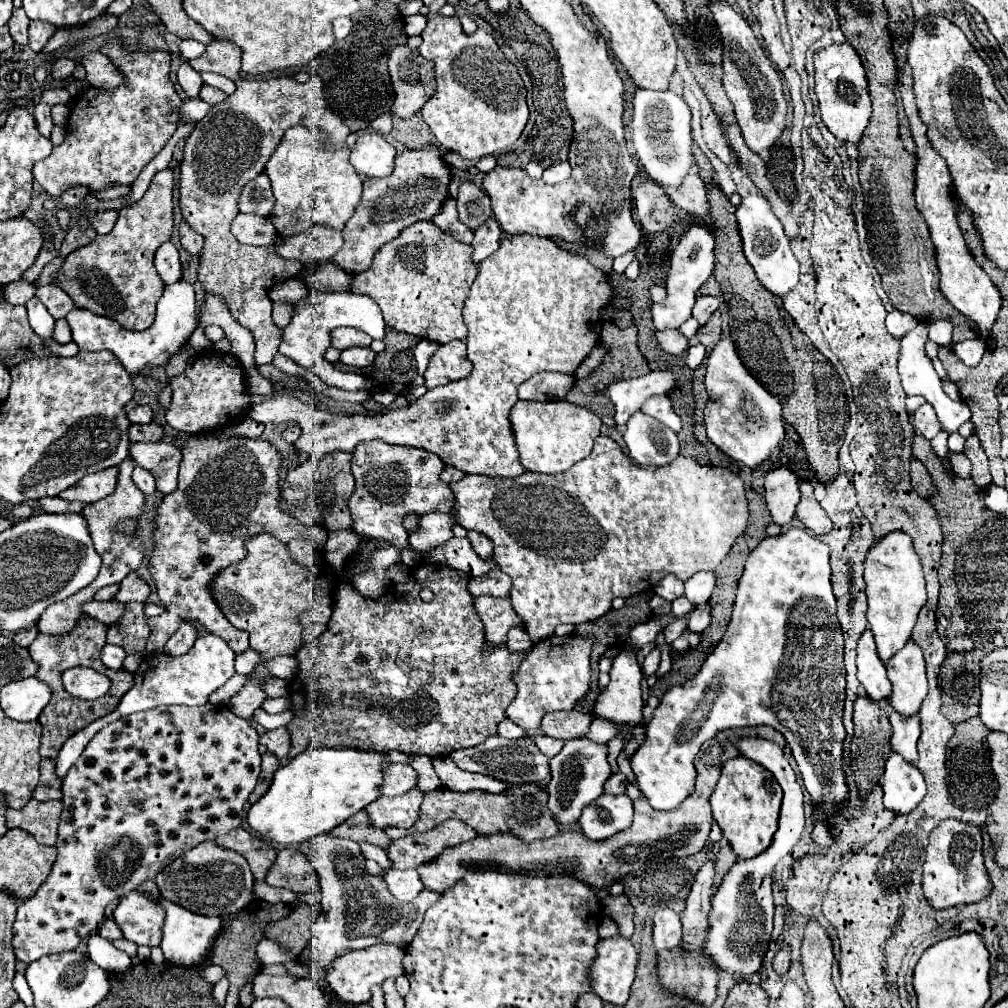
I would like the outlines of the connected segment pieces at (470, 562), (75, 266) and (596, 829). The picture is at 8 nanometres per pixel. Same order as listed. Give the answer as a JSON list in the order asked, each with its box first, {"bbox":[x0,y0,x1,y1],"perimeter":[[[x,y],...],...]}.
[{"bbox":[423,538,499,576],"perimeter":[[[451,538],[447,544],[423,554],[425,560],[449,564],[455,570],[467,572],[471,576],[487,576],[491,570],[497,570],[499,564],[495,558],[481,558],[467,538]]]},{"bbox":[53,168,173,330],"perimeter":[[[167,168],[153,176],[147,194],[141,200],[119,212],[119,220],[109,234],[97,236],[93,242],[89,242],[83,248],[77,248],[65,258],[61,270],[53,276],[53,284],[65,290],[73,298],[75,306],[87,308],[99,316],[107,316],[127,330],[147,330],[153,324],[155,304],[163,296],[165,288],[163,280],[159,278],[153,266],[153,254],[159,248],[159,244],[171,238],[171,230],[173,230],[173,170]]]},{"bbox":[579,794,633,840],"perimeter":[[[601,794],[591,804],[587,804],[581,812],[579,824],[587,838],[605,840],[605,836],[613,836],[619,830],[631,826],[633,820],[633,802],[621,794]]]}]

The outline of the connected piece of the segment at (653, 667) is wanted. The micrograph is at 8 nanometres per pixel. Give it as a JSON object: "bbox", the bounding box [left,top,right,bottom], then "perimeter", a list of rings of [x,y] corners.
{"bbox":[643,646,661,676],"perimeter":[[[655,646],[647,656],[645,656],[645,662],[643,662],[643,672],[649,676],[653,672],[657,672],[659,668],[659,662],[661,662],[661,650],[659,646]]]}

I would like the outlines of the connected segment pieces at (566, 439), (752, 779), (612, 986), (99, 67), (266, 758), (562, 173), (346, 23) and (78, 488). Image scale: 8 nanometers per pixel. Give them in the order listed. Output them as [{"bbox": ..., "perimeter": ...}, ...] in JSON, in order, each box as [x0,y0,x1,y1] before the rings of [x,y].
[{"bbox":[509,400,601,474],"perimeter":[[[519,400],[509,414],[515,442],[519,448],[519,460],[529,472],[557,474],[569,470],[573,464],[583,460],[601,430],[601,418],[591,410],[569,404],[565,400],[549,400],[549,402],[527,402]]]},{"bbox":[711,756,783,858],"perimeter":[[[737,756],[723,764],[715,792],[711,796],[711,808],[715,822],[721,826],[723,836],[729,840],[739,858],[753,858],[771,844],[777,830],[781,796],[783,794],[777,780],[755,760]]]},{"bbox":[591,934,637,1006],"perimeter":[[[617,934],[599,940],[595,964],[591,966],[591,982],[603,1002],[623,1006],[629,998],[635,970],[637,950],[629,938]]]},{"bbox":[81,52,123,88],"perimeter":[[[89,52],[81,64],[87,72],[85,80],[97,88],[115,88],[123,82],[121,72],[101,52]]]},{"bbox":[249,752,281,804],"perimeter":[[[265,752],[261,758],[263,758],[263,762],[261,762],[261,778],[259,778],[259,784],[255,786],[255,790],[253,790],[251,796],[249,796],[249,802],[251,802],[251,804],[257,802],[257,800],[269,790],[271,780],[273,780],[273,774],[275,774],[277,768],[281,766],[279,758],[277,758],[275,754],[271,754],[271,752]]]},{"bbox":[543,162,571,184],"perimeter":[[[559,162],[559,164],[555,164],[555,166],[551,166],[551,168],[547,168],[543,172],[543,182],[547,182],[547,184],[559,184],[559,182],[567,180],[569,174],[571,174],[569,162]]]},{"bbox":[333,18,351,38],"perimeter":[[[335,18],[333,32],[337,38],[345,38],[351,32],[351,18]]]},{"bbox":[59,468,117,504],"perimeter":[[[107,468],[97,474],[87,474],[75,486],[71,486],[63,494],[59,494],[59,498],[79,500],[85,504],[97,502],[115,490],[115,476],[117,476],[117,468]]]}]

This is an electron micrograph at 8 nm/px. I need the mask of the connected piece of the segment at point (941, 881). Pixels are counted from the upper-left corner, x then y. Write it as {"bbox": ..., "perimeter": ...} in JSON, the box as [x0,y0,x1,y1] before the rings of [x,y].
{"bbox":[923,818,991,910],"perimeter":[[[955,818],[943,820],[931,834],[927,844],[927,858],[923,864],[923,894],[937,910],[973,904],[991,892],[987,868],[983,864],[983,832],[979,824],[961,822]]]}

